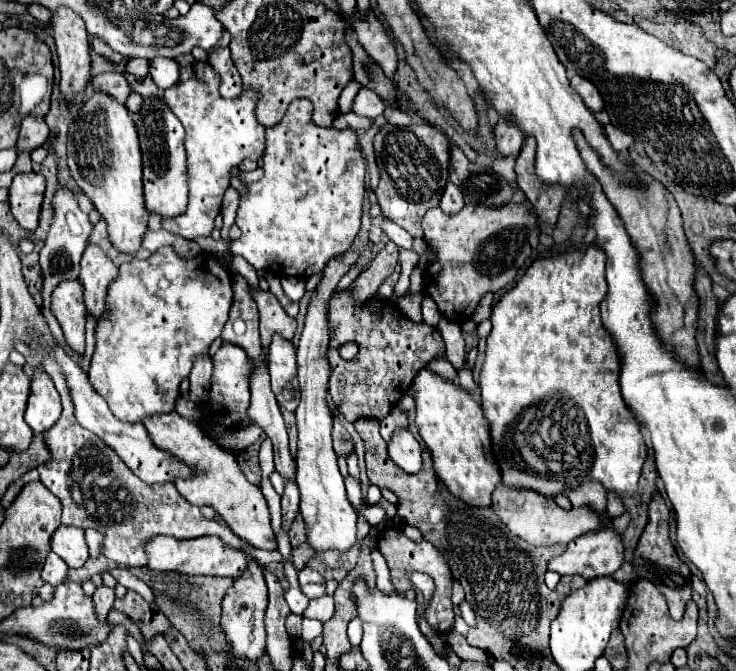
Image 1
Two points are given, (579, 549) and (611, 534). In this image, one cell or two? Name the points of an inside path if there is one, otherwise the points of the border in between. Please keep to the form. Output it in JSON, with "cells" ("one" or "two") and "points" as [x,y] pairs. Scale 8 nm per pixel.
{"cells":"one","points":[[595,541]]}

